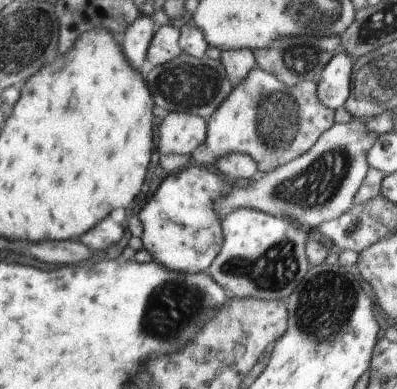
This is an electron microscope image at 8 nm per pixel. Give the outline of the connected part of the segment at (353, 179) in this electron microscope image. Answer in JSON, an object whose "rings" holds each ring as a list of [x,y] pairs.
{"rings":[[[361,119],[334,123],[303,156],[277,166],[271,172],[258,173],[249,182],[234,183],[225,196],[215,200],[215,212],[222,219],[237,208],[255,208],[295,220],[308,231],[316,229],[322,222],[339,218],[354,205],[355,194],[370,169],[367,152],[377,138],[379,134],[369,132],[366,122]]]}

